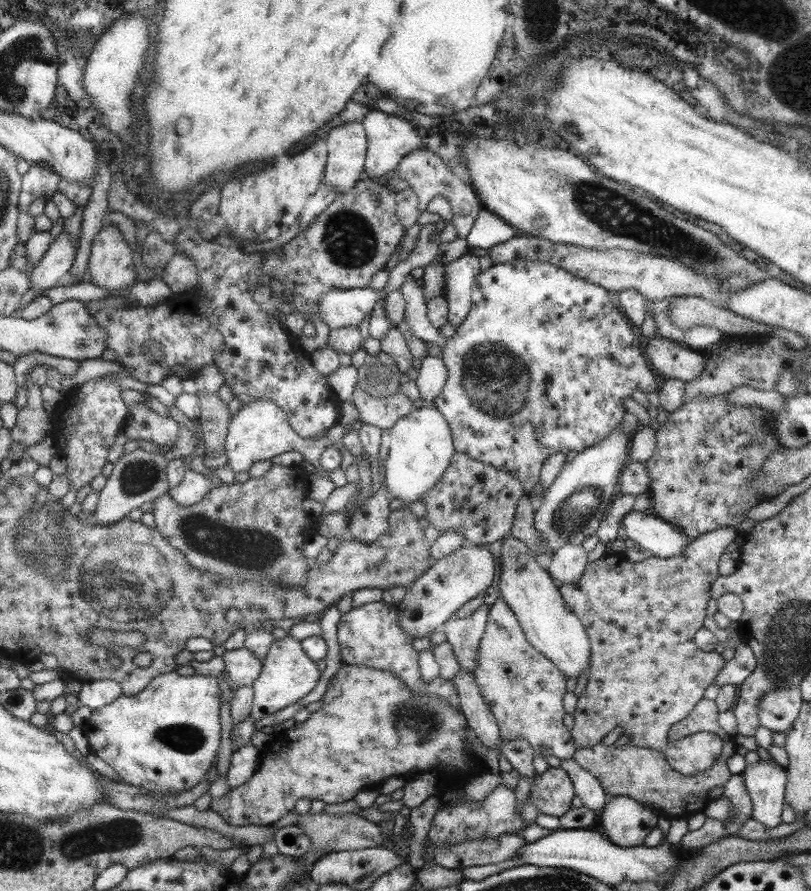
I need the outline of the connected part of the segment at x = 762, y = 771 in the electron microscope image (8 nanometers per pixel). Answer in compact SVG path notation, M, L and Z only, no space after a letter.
M760 759L753 765L747 765L745 770L739 774L744 776L745 787L753 802L753 818L761 822L766 828L777 827L781 822L780 815L785 803L785 790L788 786L788 773L786 769L775 763L774 760L764 761Z

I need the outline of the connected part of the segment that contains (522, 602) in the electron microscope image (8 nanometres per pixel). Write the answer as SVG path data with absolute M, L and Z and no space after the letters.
M507 537L500 550L500 598L516 614L516 621L525 631L529 643L546 656L566 677L576 679L586 671L589 674L591 641L581 619L566 605L560 586L534 560L533 553L524 541L516 537Z

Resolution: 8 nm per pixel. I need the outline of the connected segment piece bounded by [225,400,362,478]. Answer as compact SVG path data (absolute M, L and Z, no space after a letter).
M257 400L253 403L245 404L236 415L231 417L225 440L225 454L228 457L226 466L230 467L237 477L246 476L254 462L268 460L278 456L278 454L290 452L290 450L296 450L296 452L304 456L305 460L314 464L316 467L315 474L326 476L329 473L322 470L320 466L320 455L324 452L324 449L340 441L347 430L359 431L362 424L360 420L355 420L352 424L341 424L339 422L328 430L326 437L314 441L298 436L298 433L289 423L287 414L284 414L282 409L273 400Z

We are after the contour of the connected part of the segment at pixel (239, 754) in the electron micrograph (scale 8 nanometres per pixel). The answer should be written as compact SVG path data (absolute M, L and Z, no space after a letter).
M251 742L235 749L227 772L229 788L234 789L250 781L260 767L260 761L262 761L262 751L256 749Z

